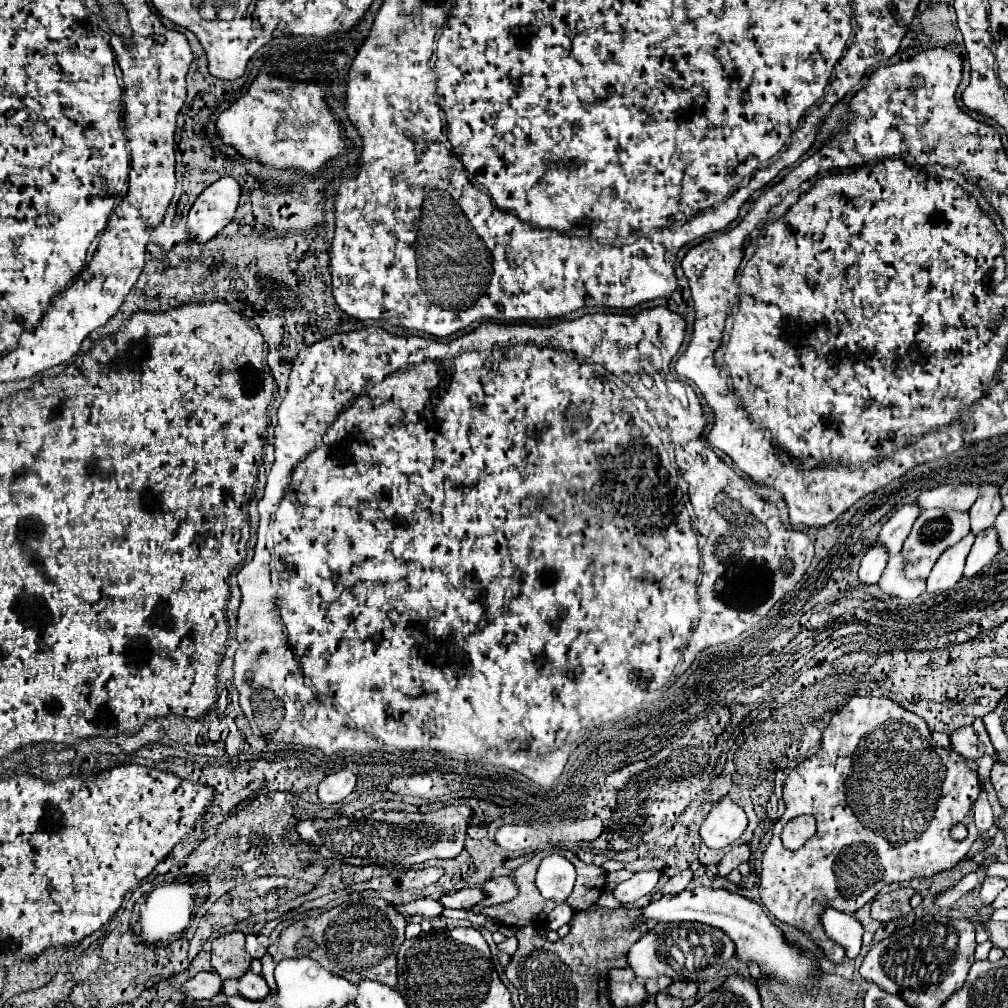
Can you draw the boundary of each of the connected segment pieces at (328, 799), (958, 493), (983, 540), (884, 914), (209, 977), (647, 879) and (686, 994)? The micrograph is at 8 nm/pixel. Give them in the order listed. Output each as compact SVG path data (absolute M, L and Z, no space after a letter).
M344 768L344 770L328 774L320 782L320 786L318 786L318 798L324 804L336 804L336 802L342 802L354 790L354 786L356 786L354 772L350 772L348 768Z
M944 484L934 490L922 492L918 502L922 510L928 508L970 510L976 498L978 498L978 484Z
M990 526L988 530L980 532L980 536L976 536L976 542L968 554L964 578L976 576L986 564L990 564L994 560L998 550L1000 550L1000 542L996 540L996 530Z
M898 888L886 896L880 896L872 902L872 918L880 922L888 922L900 916L906 916L910 908L910 898L914 890L912 888Z
M198 972L186 984L182 984L180 992L192 1000L208 1000L220 992L222 980L212 972Z
M646 870L646 872L636 872L630 880L620 882L614 890L614 896L624 904L630 906L634 904L638 898L650 894L654 890L654 886L658 884L660 872L658 870Z
M674 982L668 992L672 996L678 996L682 1000L688 1000L688 998L694 998L696 992L698 992L698 984L696 982Z

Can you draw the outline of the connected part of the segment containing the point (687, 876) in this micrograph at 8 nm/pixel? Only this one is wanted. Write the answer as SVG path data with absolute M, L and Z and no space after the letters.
M688 868L688 870L682 870L682 872L678 872L676 876L672 876L666 884L664 884L664 890L660 890L660 892L656 892L652 898L656 900L656 898L662 898L664 894L680 894L682 890L686 890L686 886L690 884L690 880L692 880L692 876L694 876L694 872Z

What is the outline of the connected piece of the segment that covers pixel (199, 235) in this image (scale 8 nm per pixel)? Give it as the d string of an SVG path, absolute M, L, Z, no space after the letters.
M224 176L198 196L188 214L188 232L194 234L196 242L214 238L228 222L232 222L240 194L240 182L232 176Z

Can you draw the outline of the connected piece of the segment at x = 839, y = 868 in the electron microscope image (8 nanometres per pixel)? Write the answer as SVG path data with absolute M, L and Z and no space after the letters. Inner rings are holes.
M854 696L830 720L822 734L820 750L798 764L784 782L784 814L774 824L772 838L762 850L760 864L760 898L762 904L780 922L790 924L808 934L832 962L844 960L844 948L828 940L820 924L824 908L847 909L846 898L870 902L884 886L892 882L908 882L912 878L930 878L942 870L952 870L976 840L972 806L980 794L978 774L952 750L936 748L926 722L914 712L902 708L888 698ZM800 814L816 816L816 834L798 850L786 850L780 842L780 832L788 820ZM956 822L968 826L968 836L962 842L950 838L950 828Z

